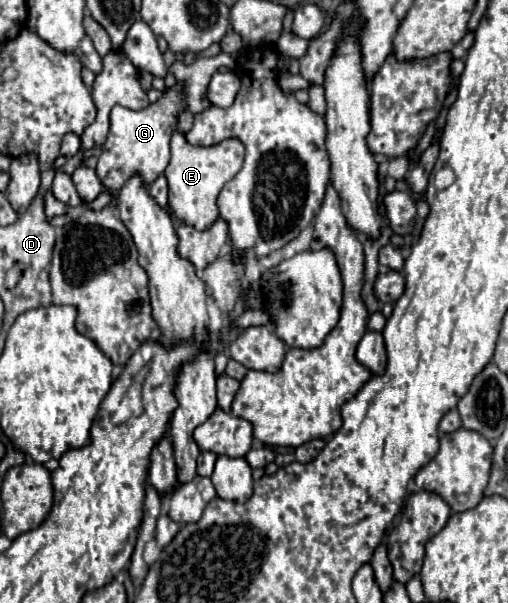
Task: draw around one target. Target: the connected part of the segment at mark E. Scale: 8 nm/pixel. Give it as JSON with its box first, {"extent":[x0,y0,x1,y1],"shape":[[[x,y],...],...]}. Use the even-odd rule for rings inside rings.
{"extent":[164,132,244,230],"shape":[[[174,132],[170,148],[172,148],[172,158],[164,172],[168,178],[168,206],[186,224],[192,224],[198,230],[206,230],[218,218],[218,208],[216,208],[218,192],[242,168],[244,146],[240,140],[228,138],[220,144],[202,148],[188,144],[188,140],[180,132]]]}

